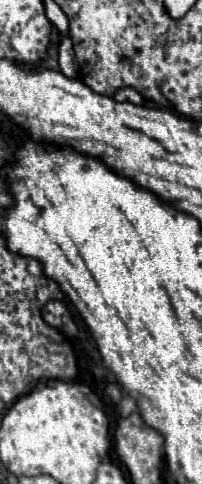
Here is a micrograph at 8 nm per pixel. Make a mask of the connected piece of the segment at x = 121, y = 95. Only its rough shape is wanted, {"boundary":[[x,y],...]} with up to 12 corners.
{"boundary":[[130,87],[120,89],[114,95],[116,101],[124,103],[144,103],[134,89]]}

